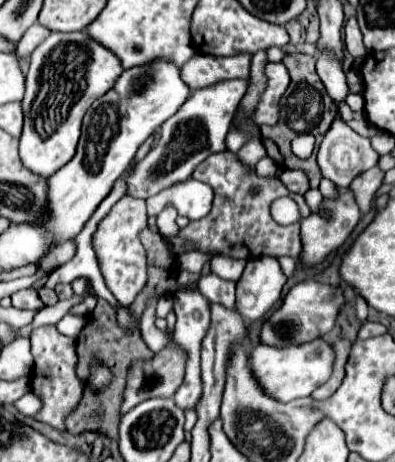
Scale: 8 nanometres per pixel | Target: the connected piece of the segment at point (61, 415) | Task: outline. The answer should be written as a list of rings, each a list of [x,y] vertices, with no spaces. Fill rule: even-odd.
[[[43,325],[31,335],[31,353],[35,357],[35,367],[31,373],[31,391],[41,399],[41,409],[33,415],[33,419],[51,425],[57,431],[65,431],[67,415],[79,405],[83,395],[83,383],[77,377],[77,341],[73,337],[65,337],[57,331],[55,325]]]

